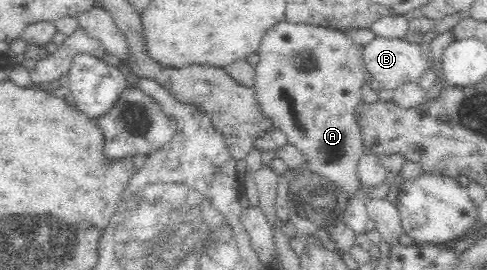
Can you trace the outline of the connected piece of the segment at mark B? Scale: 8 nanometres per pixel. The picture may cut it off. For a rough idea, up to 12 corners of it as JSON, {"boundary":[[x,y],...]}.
{"boundary":[[376,36],[362,63],[382,90],[418,84],[426,62],[420,46]]}

